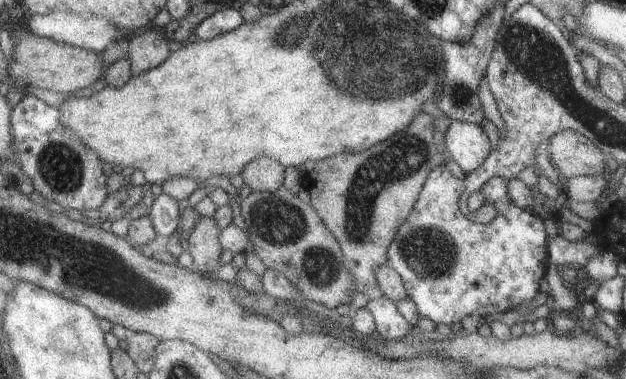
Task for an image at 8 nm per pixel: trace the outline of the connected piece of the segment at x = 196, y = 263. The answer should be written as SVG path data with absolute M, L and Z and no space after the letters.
M201 216L194 225L188 240L188 252L192 257L192 269L200 274L211 272L219 265L220 246L218 235L220 229L214 219Z

